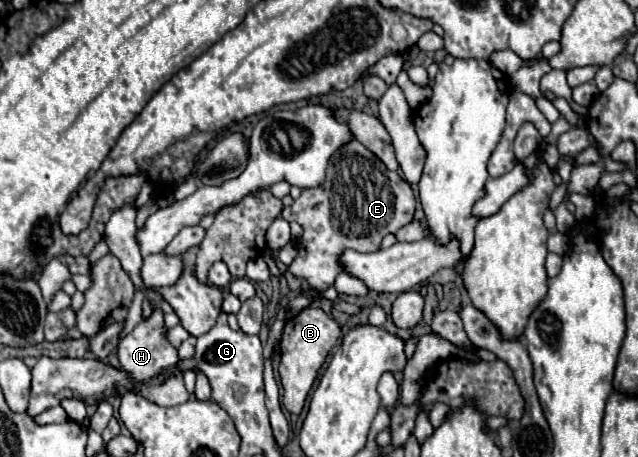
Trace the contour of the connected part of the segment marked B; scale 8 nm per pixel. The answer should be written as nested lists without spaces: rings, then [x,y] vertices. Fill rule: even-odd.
[[[306,307],[302,309],[298,315],[290,317],[284,325],[282,331],[282,339],[280,339],[280,383],[282,383],[282,405],[294,413],[300,415],[308,391],[312,389],[316,375],[320,371],[320,367],[324,365],[330,349],[338,343],[340,339],[340,325],[328,317],[322,309],[318,307]]]

